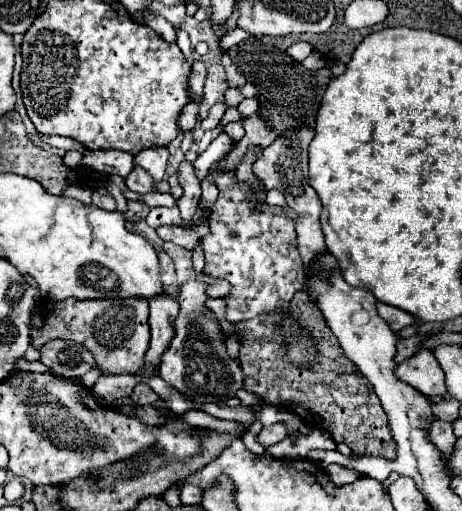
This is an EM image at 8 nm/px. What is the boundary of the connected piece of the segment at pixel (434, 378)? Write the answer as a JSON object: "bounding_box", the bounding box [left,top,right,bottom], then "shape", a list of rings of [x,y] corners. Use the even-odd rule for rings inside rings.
{"bounding_box":[396,352,446,396],"shape":[[[416,352],[412,358],[397,365],[396,378],[410,384],[426,396],[446,396],[446,376],[434,352]]]}

